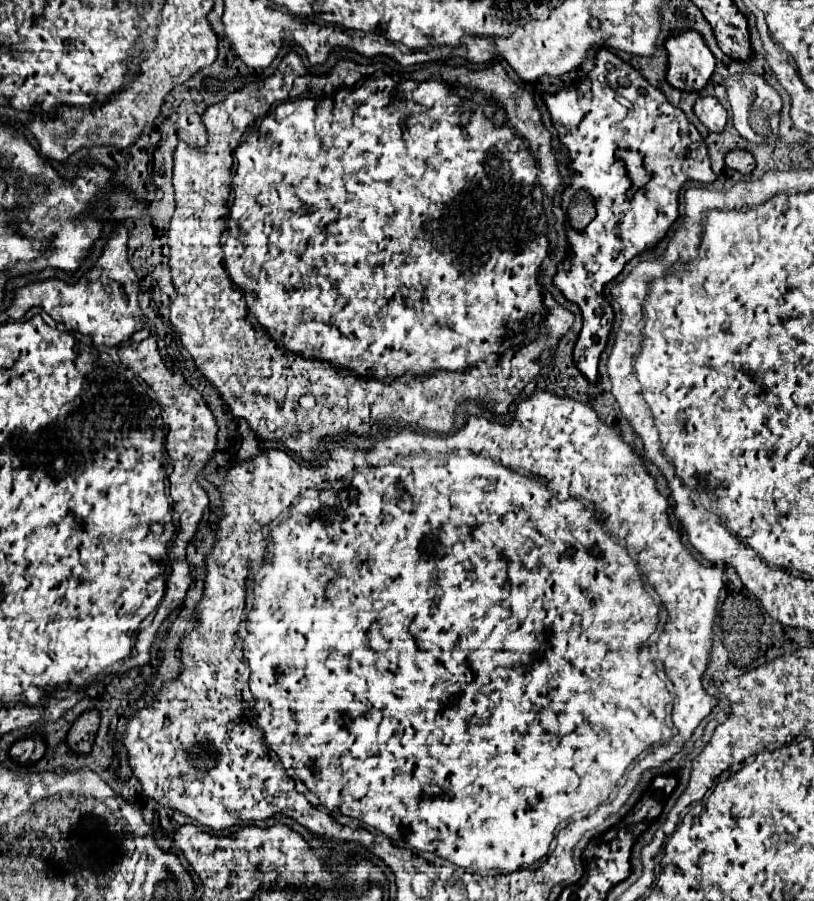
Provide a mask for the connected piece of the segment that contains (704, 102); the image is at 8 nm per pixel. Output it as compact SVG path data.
M700 97L694 103L694 113L710 131L716 133L720 133L728 121L728 111L716 97Z

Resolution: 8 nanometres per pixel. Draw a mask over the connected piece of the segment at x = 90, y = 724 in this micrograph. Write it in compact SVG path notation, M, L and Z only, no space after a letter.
M96 709L84 711L74 721L74 725L72 725L70 733L68 733L70 749L76 751L76 753L88 753L92 749L92 745L94 745L98 723L100 723L100 713Z

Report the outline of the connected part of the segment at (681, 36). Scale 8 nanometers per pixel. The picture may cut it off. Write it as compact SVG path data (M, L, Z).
M694 29L670 33L664 43L668 51L666 79L680 91L698 91L708 85L714 73L714 55Z

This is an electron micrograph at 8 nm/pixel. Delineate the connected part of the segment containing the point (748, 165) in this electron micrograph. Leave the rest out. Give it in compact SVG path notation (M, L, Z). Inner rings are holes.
M734 149L726 155L726 165L730 169L736 169L740 171L742 175L750 175L756 167L756 161L754 161L754 155L750 151L744 151L744 149Z

